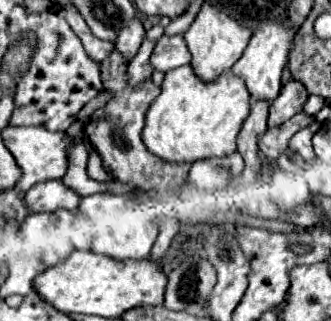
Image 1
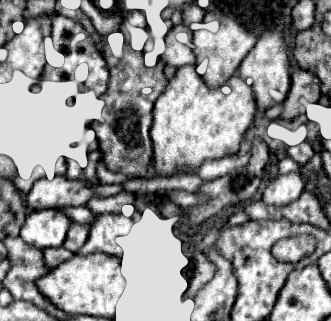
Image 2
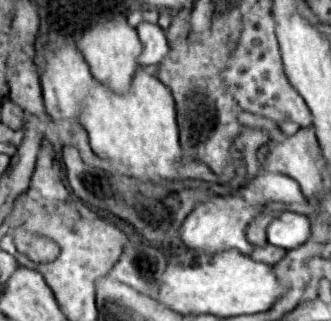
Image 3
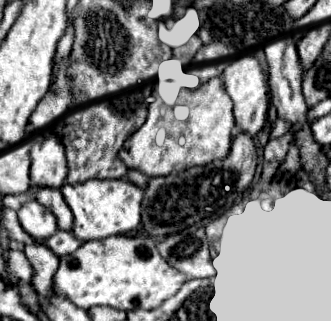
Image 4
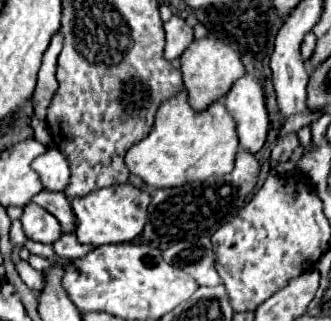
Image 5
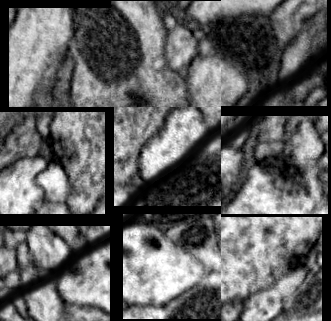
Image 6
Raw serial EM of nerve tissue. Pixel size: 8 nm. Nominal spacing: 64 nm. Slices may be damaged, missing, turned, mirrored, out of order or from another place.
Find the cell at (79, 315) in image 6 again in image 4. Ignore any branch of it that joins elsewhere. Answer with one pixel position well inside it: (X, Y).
(102, 317)

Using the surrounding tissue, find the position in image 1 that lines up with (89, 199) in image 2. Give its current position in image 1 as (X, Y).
(83, 202)

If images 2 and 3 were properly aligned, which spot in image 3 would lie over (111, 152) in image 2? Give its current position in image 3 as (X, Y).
(219, 152)

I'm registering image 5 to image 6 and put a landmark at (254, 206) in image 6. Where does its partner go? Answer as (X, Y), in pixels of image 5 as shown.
(266, 210)

